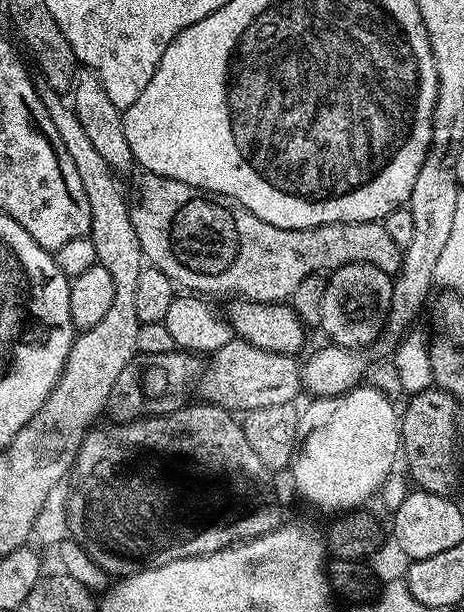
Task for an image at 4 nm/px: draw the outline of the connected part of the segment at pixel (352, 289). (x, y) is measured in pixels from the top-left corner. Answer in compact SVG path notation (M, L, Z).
M356 263L340 267L328 276L328 280L327 293L323 293L320 330L326 331L336 346L365 349L361 347L375 342L377 334L386 330L393 300L393 279L371 265Z

